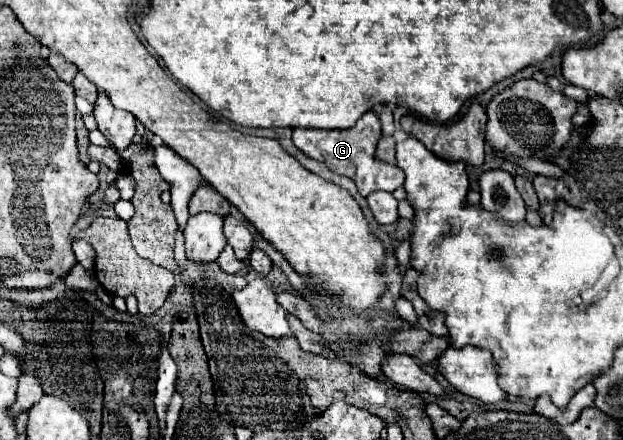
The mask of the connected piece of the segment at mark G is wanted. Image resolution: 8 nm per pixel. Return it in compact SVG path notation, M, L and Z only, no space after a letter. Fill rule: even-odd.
M372 110L366 112L356 122L356 126L352 126L348 130L296 128L292 134L292 142L298 150L302 150L306 156L310 156L314 160L322 160L332 172L350 176L356 182L358 192L362 196L368 196L376 190L394 192L398 186L404 184L404 172L398 166L390 166L390 164L384 164L374 158L374 150L376 150L378 140L380 140L380 120Z

